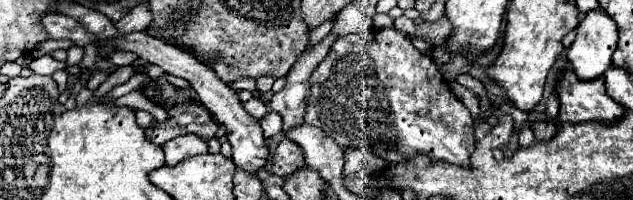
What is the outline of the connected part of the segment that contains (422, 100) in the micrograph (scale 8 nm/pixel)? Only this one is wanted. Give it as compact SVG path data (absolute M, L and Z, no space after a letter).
M374 29L368 33L338 37L310 77L310 99L304 121L326 131L340 147L362 147L384 157L386 163L408 161L416 153L432 153L432 159L468 167L476 145L470 111L450 91L432 59L420 53L410 39L396 29Z

